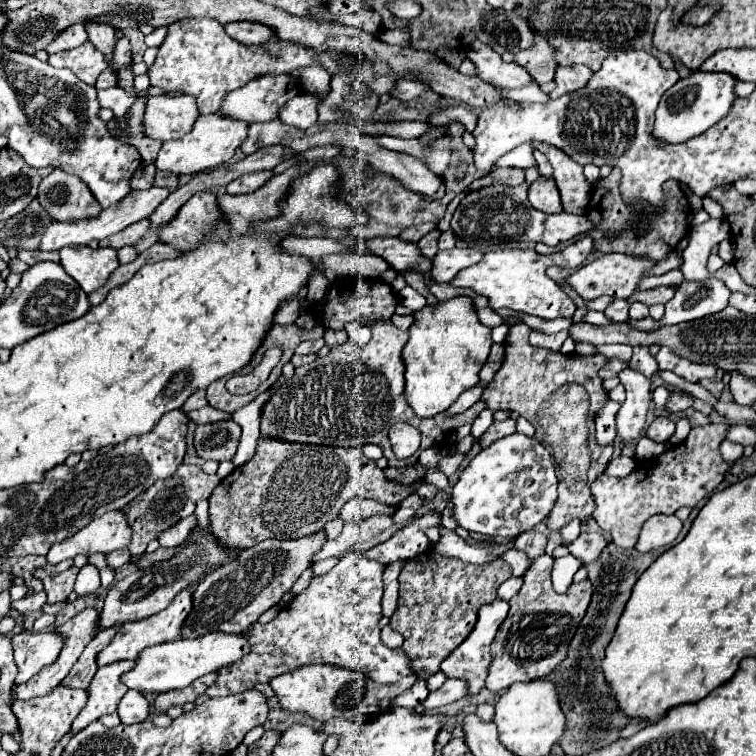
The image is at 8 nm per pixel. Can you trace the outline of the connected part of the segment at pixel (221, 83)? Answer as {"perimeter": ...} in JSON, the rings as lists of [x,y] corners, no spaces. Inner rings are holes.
{"perimeter":[[[195,17],[169,25],[169,33],[147,75],[151,85],[163,89],[165,93],[181,89],[183,93],[195,97],[199,113],[207,115],[217,113],[229,91],[239,89],[247,81],[261,75],[283,75],[299,69],[301,65],[315,65],[315,55],[315,51],[287,41],[271,41],[265,47],[241,45],[225,33],[219,21]]]}

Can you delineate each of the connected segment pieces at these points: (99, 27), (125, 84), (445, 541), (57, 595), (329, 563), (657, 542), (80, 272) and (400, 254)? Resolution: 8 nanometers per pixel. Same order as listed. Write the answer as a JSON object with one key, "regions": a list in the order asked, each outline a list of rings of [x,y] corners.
{"regions":[[[[85,23],[85,29],[87,29],[87,35],[89,35],[89,41],[93,45],[97,45],[97,49],[101,53],[107,53],[107,61],[109,61],[109,67],[111,67],[113,49],[115,49],[113,29],[109,25],[105,25],[105,23]]],[[[119,69],[117,71],[117,79],[119,79],[119,83],[117,83],[119,87],[123,87],[131,95],[135,95],[135,89],[133,89],[133,71],[131,69]]],[[[441,527],[439,531],[441,531],[441,541],[435,545],[435,551],[443,553],[443,555],[449,555],[449,557],[457,557],[457,559],[467,561],[467,563],[483,565],[485,561],[493,561],[493,559],[501,557],[505,551],[515,547],[513,541],[495,545],[493,549],[489,549],[489,547],[473,547],[465,539],[457,537],[453,531],[449,531],[445,527]]],[[[69,567],[67,571],[61,571],[61,573],[49,573],[45,569],[33,569],[33,577],[41,579],[45,585],[47,603],[65,601],[73,593],[77,573],[79,573],[77,567]]],[[[335,557],[327,558],[323,561],[317,562],[312,566],[313,575],[321,576],[330,571],[337,563],[339,559]]],[[[653,515],[641,527],[635,549],[641,553],[649,553],[663,545],[669,545],[677,539],[681,531],[681,521],[675,515]]],[[[87,245],[63,247],[59,251],[61,265],[71,275],[85,293],[93,293],[103,287],[111,273],[121,265],[117,259],[117,251],[111,247],[105,249],[89,249]]],[[[373,237],[373,239],[359,239],[357,243],[359,249],[369,251],[377,257],[383,257],[391,269],[401,271],[411,265],[421,257],[421,251],[415,243],[405,243],[397,237]]]]}

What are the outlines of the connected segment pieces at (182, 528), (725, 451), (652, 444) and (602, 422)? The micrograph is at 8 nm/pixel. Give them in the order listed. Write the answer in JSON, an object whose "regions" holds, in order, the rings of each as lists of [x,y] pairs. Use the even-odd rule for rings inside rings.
{"regions":[[[[191,515],[187,519],[181,519],[167,533],[163,533],[159,537],[159,543],[163,547],[181,547],[189,539],[189,533],[195,529],[195,525],[197,525],[197,517],[195,515]]],[[[723,441],[721,443],[721,455],[727,461],[737,461],[743,455],[743,445],[733,443],[733,441]]],[[[646,436],[639,439],[634,451],[635,457],[639,461],[651,461],[659,457],[669,449],[666,443],[657,443]]],[[[607,401],[599,411],[597,411],[597,417],[595,417],[595,423],[597,423],[597,443],[605,445],[605,443],[611,443],[617,435],[615,431],[615,415],[619,411],[621,403],[615,403],[615,401]]]]}

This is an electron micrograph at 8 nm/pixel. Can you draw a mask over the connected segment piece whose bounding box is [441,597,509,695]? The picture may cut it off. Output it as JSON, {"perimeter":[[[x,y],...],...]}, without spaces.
{"perimeter":[[[493,599],[491,603],[483,605],[479,609],[479,617],[477,617],[477,625],[473,629],[473,633],[467,637],[465,643],[461,643],[441,665],[441,671],[445,673],[445,677],[455,677],[455,679],[463,679],[471,685],[471,695],[477,695],[483,687],[485,687],[485,675],[487,675],[487,667],[491,663],[491,653],[489,653],[489,647],[495,639],[495,633],[499,629],[499,625],[505,621],[507,617],[507,611],[509,611],[509,603],[503,601],[503,599]]]}

